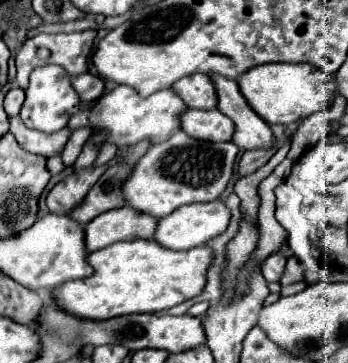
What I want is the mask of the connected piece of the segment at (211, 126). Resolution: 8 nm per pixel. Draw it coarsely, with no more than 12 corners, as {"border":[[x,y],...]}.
{"border":[[188,109],[180,127],[194,139],[232,141],[234,123],[218,109]]}

